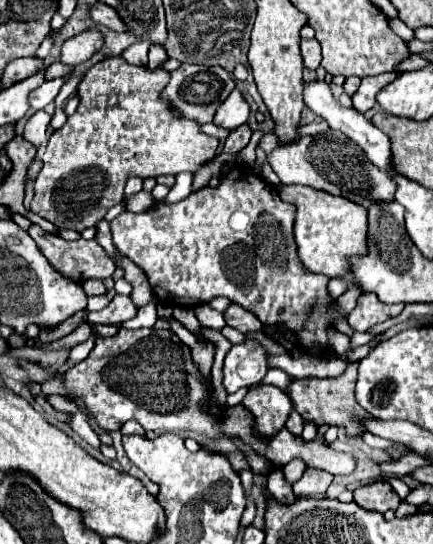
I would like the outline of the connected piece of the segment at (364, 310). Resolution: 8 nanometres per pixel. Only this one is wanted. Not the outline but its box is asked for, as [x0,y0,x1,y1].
[347,294,405,332]

